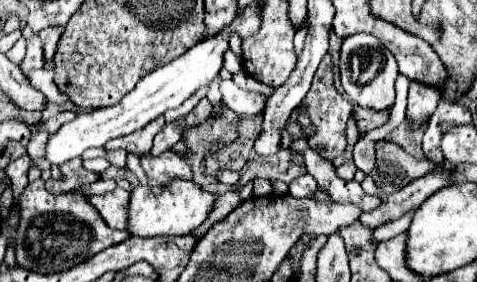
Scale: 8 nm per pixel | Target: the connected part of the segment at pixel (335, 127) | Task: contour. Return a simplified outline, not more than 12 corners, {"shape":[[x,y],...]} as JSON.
{"shape":[[326,55],[302,105],[310,149],[332,163],[346,149],[352,105],[334,87]]}

